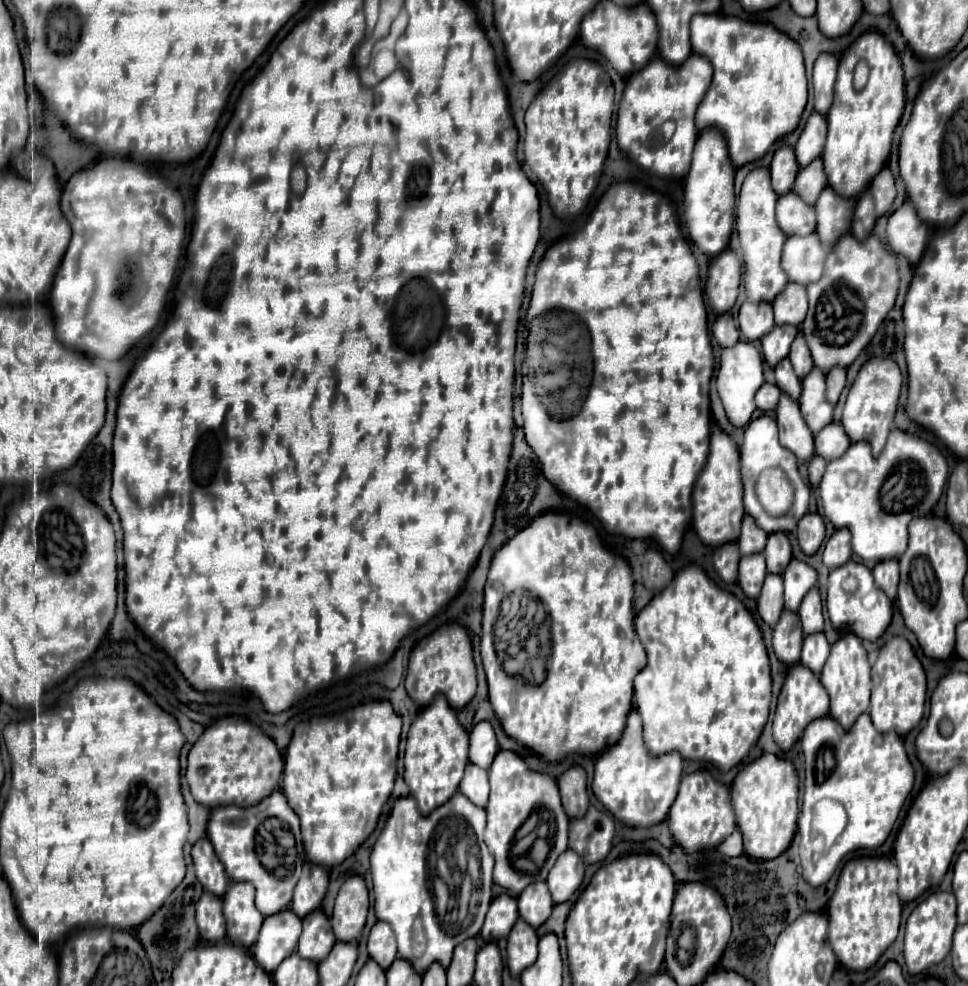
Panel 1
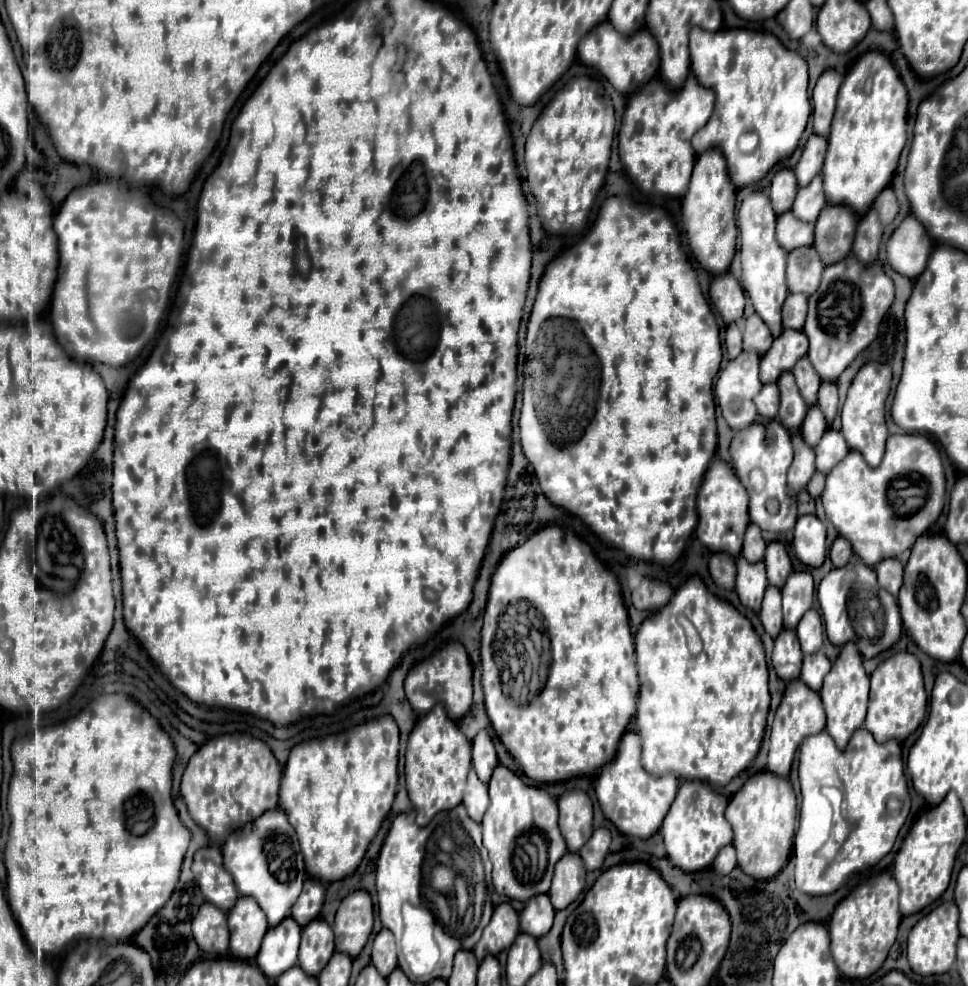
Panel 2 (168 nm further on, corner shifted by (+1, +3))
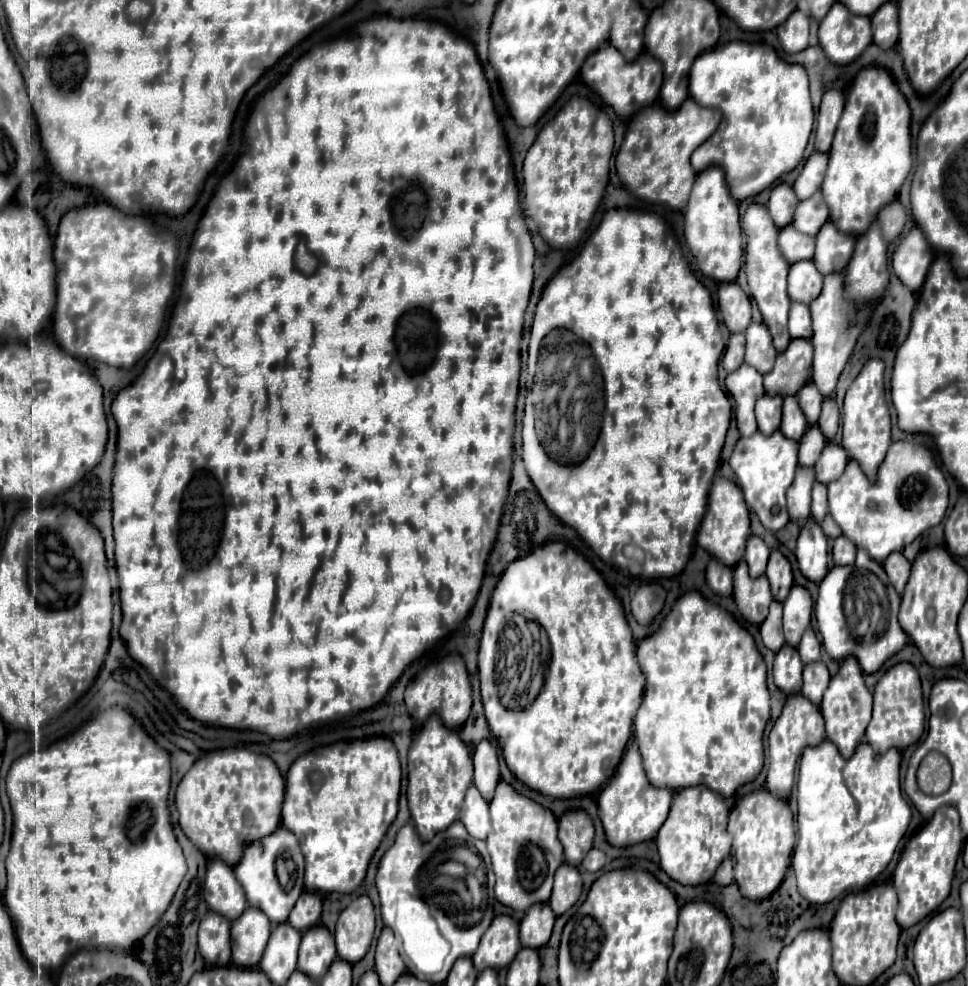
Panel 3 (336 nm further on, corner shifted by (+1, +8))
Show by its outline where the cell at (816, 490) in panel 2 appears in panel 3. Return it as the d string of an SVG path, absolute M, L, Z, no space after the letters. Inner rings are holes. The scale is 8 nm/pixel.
M814 482L814 488L812 488L812 518L820 524L826 514L828 514L826 486L820 484L820 482Z

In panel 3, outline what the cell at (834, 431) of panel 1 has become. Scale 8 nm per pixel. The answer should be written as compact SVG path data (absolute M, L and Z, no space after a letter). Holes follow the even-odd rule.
M828 442L816 462L816 480L820 484L834 482L836 478L840 478L846 464L848 464L848 456L844 448L838 446L836 442Z

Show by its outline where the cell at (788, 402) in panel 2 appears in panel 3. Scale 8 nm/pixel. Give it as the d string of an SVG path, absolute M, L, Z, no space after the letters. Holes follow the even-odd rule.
M786 396L784 398L784 414L782 414L780 432L790 440L800 442L806 428L808 428L808 424L806 424L806 418L804 418L800 406L798 406L798 400L794 396Z

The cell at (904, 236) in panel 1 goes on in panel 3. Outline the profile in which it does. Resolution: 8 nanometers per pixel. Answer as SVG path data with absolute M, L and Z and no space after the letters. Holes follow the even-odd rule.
M914 226L910 234L898 244L894 256L892 256L892 268L894 274L906 284L912 292L918 292L924 284L926 272L930 264L934 262L936 252L926 242L922 230Z

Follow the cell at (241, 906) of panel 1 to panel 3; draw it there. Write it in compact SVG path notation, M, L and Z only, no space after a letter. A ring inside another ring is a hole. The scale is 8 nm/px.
M248 906L246 912L232 922L232 962L240 968L252 968L260 962L270 938L268 916Z

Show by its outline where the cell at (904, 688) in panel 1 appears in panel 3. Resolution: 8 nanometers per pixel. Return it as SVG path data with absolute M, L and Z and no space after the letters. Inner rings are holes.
M908 662L892 666L874 688L874 714L866 728L866 742L878 754L888 752L890 748L908 748L924 734L924 720L924 700L916 668Z

